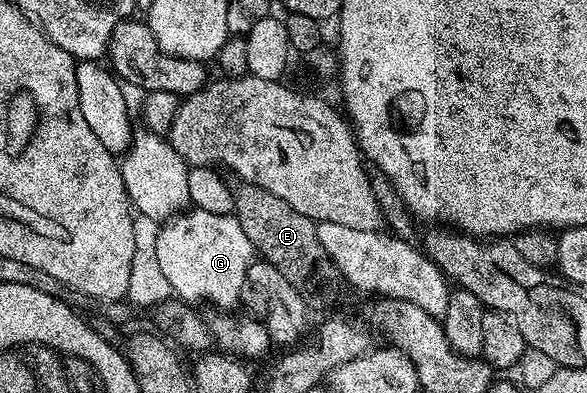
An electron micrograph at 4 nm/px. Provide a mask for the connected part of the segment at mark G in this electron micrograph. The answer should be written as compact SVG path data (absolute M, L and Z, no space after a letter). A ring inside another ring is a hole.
M193 208L166 221L158 232L159 265L172 293L183 302L235 305L241 298L241 289L246 289L248 270L254 261L251 240L247 240L247 232L243 232L233 214L216 215Z

